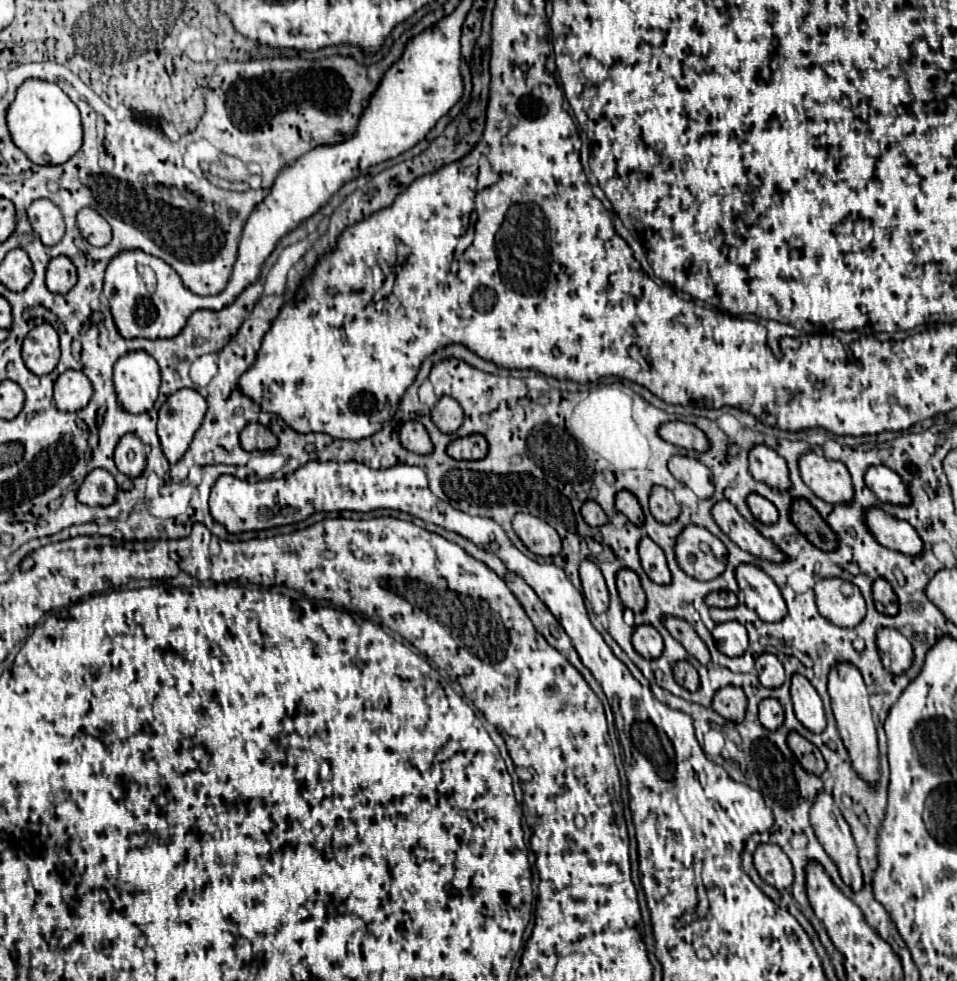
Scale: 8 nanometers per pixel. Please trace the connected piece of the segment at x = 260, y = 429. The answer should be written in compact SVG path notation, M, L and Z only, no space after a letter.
M248 424L240 434L240 444L244 450L274 450L278 446L278 438L270 432L270 428L262 424Z

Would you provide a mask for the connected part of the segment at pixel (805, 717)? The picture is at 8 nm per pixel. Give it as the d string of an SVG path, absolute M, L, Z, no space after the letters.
M800 674L792 676L790 686L792 702L794 702L794 714L796 718L814 734L820 734L826 728L826 716L822 708L822 700L816 692L816 688Z

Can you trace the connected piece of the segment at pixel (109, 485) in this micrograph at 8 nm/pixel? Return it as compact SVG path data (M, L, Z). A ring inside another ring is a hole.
M98 468L84 478L78 490L78 500L86 506L110 506L116 500L116 492L118 486L114 476L108 470Z

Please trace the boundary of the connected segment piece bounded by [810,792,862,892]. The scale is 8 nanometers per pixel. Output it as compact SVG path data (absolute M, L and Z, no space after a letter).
M820 792L812 810L810 810L810 824L814 834L832 862L838 866L838 872L846 886L854 892L862 888L862 870L858 866L858 852L850 828L836 808L830 792Z

